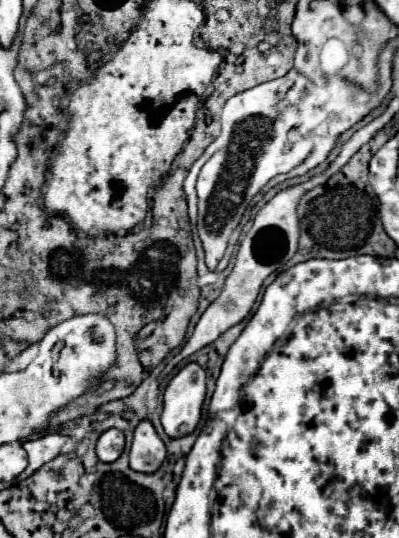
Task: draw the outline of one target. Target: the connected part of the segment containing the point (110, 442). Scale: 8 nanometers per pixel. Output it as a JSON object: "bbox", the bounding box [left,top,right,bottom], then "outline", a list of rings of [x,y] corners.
{"bbox":[96,428,126,462],"outline":[[[110,428],[100,436],[100,440],[96,444],[96,454],[102,462],[116,462],[122,454],[124,446],[126,446],[124,434],[116,428]]]}

